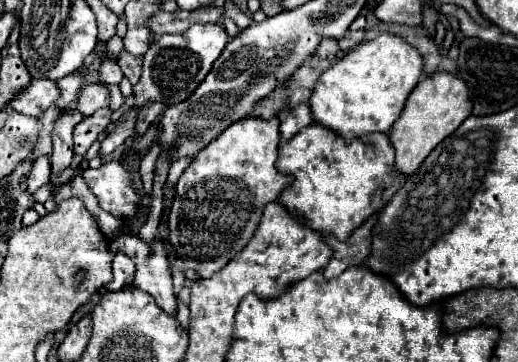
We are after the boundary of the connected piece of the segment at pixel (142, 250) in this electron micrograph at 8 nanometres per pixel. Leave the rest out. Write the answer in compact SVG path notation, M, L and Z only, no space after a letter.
M158 224L158 232L156 232L152 244L146 244L138 236L120 236L112 242L112 252L124 252L128 258L132 258L136 264L132 286L148 290L162 310L176 316L176 296L172 292L172 276L170 276L170 268L168 268L168 250L164 246L164 240L166 240L166 228L164 228L164 224Z

